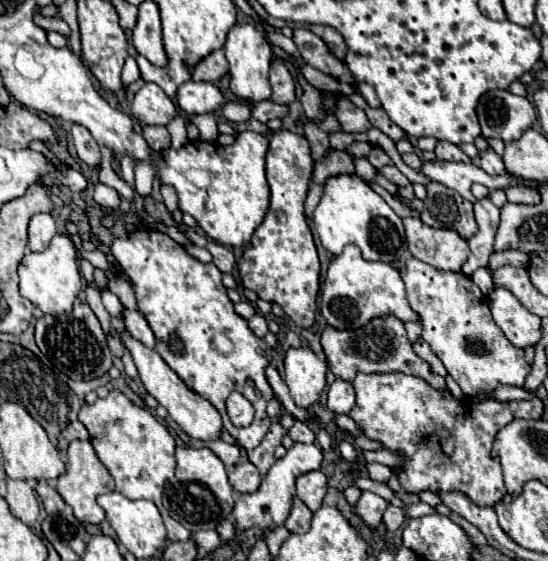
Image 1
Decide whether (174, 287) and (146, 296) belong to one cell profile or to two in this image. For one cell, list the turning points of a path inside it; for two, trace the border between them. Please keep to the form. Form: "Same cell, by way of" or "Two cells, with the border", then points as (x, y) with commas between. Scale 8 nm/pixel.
Same cell, by way of (160, 295)

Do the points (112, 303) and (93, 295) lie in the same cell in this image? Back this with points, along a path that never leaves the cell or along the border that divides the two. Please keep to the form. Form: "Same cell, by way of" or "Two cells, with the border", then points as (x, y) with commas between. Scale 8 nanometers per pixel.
Two cells, with the border (102, 291), (102, 303), (105, 306), (105, 309), (107, 309), (107, 311), (112, 316)

